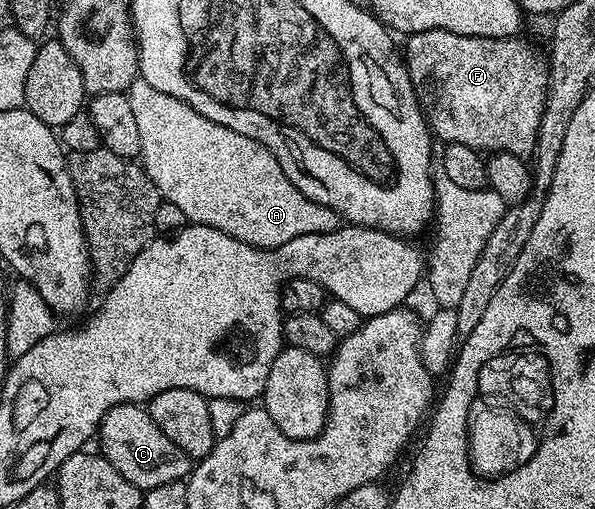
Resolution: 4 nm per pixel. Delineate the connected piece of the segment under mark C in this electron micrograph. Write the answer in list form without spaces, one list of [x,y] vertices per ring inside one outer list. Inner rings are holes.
[[[120,404],[107,410],[107,414],[101,419],[100,440],[99,451],[101,455],[105,456],[107,462],[111,462],[111,466],[115,466],[115,470],[119,470],[119,474],[123,474],[123,478],[127,478],[127,482],[131,482],[136,488],[144,490],[151,486],[163,486],[163,482],[185,480],[191,471],[190,456],[182,448],[175,446],[175,442],[171,442],[167,438],[167,434],[163,434],[163,430],[159,430],[151,413],[142,405]]]

